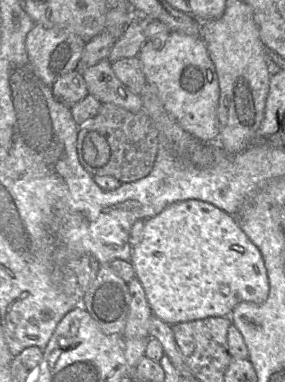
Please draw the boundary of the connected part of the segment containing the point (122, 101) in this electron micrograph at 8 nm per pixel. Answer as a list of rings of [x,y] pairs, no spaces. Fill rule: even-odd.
[[[108,58],[80,72],[89,94],[101,103],[112,103],[131,112],[143,109],[140,95],[134,94],[116,77]]]

